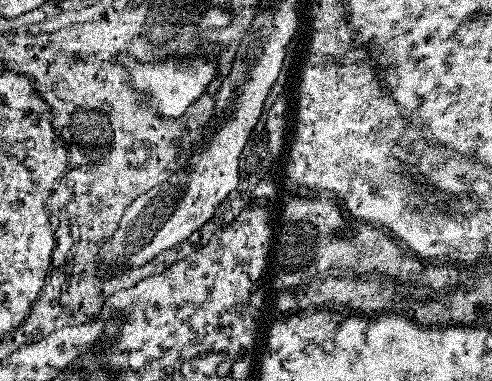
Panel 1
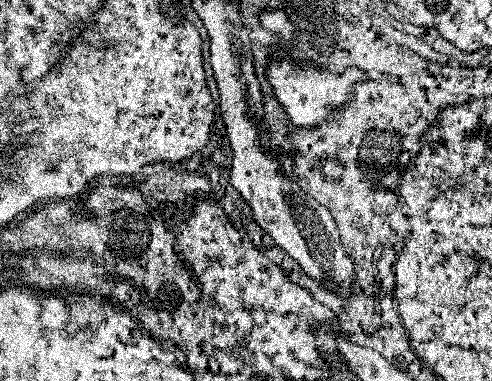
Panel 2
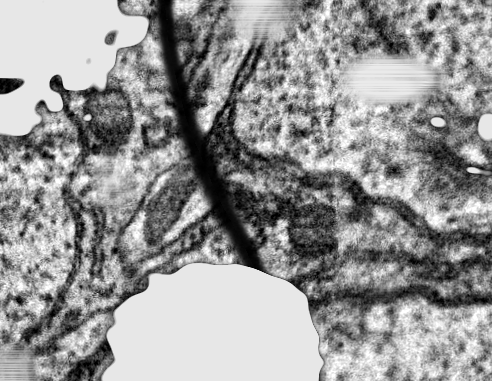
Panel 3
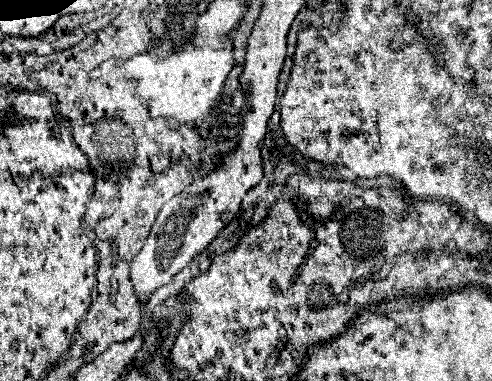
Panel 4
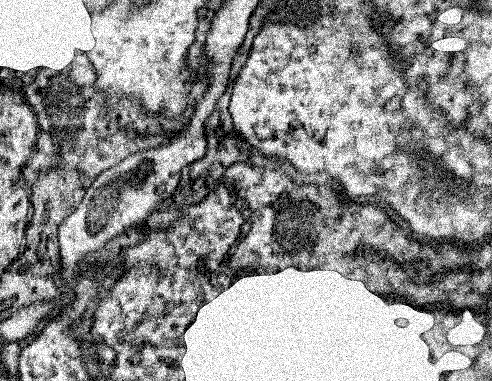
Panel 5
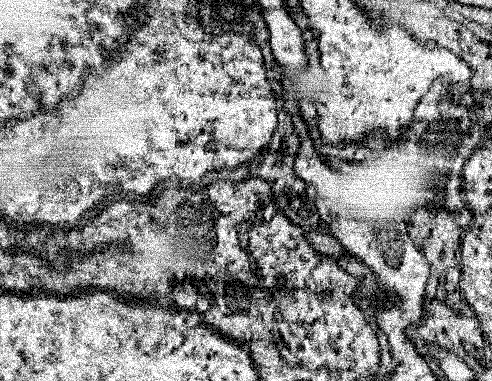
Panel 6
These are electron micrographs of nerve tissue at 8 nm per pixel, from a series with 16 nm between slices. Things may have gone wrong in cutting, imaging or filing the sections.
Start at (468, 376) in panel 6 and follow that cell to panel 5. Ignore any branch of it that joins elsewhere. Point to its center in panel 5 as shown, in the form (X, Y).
(16, 327)

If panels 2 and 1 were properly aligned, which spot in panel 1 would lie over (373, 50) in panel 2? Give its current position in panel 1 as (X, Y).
(107, 31)

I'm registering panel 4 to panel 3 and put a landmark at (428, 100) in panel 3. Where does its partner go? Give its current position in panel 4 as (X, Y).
(467, 96)

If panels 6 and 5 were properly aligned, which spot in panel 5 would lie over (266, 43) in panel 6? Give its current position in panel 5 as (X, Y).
(250, 29)

